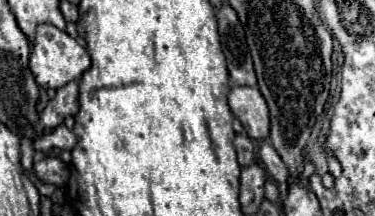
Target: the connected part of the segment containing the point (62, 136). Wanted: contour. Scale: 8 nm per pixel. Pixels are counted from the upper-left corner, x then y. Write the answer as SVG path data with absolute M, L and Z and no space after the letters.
M58 125L52 133L44 135L40 141L36 141L38 151L46 151L50 147L60 147L60 149L70 151L74 145L76 145L76 135L66 125Z

